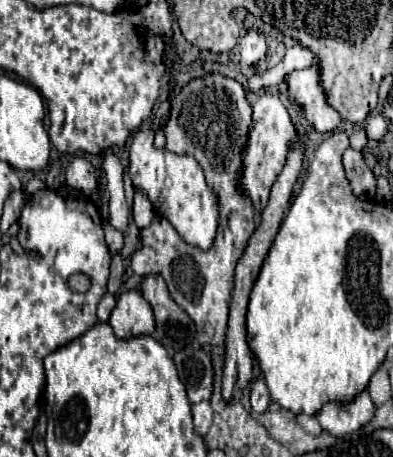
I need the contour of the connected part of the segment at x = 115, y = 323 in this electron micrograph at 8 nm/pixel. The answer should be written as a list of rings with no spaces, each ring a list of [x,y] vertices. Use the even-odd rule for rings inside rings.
[[[130,290],[120,294],[112,316],[108,320],[114,334],[118,338],[132,338],[132,336],[148,336],[154,332],[154,316],[150,304],[142,298],[140,292]]]

